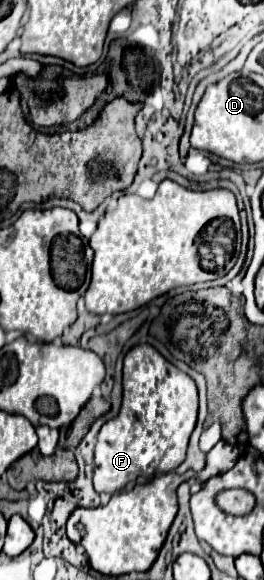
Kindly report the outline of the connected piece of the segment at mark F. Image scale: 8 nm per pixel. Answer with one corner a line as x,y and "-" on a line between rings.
150,344
134,346
123,361
122,408
98,432
94,488
118,492
138,476
176,470
184,458
190,434
196,426
198,390
194,380
172,366

